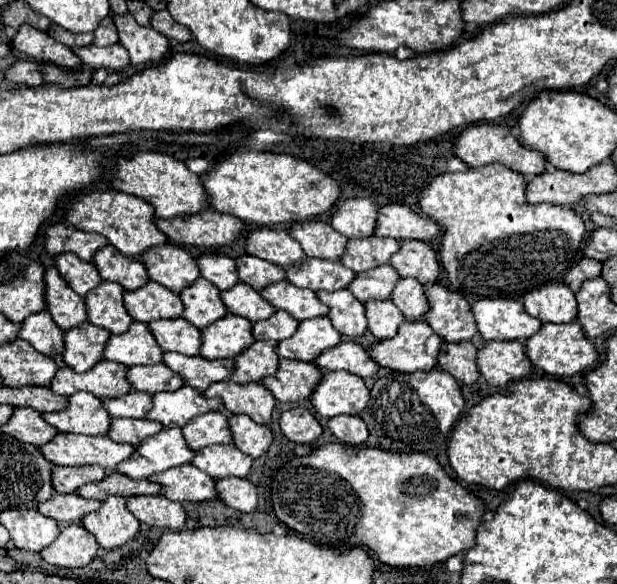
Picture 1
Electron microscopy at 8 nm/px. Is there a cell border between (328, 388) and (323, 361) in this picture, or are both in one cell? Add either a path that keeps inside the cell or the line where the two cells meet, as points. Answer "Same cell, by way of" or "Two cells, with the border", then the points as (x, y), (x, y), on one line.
Two cells, with the border (324, 372), (346, 371), (355, 374), (360, 378), (363, 378), (365, 381), (369, 383)

